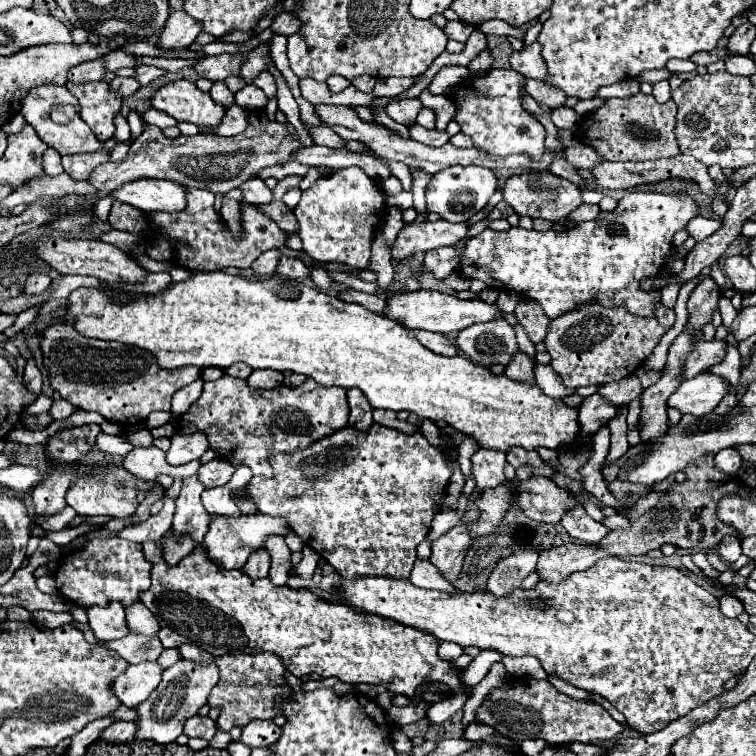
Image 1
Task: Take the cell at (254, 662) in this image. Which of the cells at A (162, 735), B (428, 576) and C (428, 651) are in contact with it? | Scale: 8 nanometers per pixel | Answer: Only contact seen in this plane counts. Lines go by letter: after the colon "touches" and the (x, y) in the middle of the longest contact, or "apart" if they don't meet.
A: touches (217, 682)
B: apart
C: touches (256, 653)

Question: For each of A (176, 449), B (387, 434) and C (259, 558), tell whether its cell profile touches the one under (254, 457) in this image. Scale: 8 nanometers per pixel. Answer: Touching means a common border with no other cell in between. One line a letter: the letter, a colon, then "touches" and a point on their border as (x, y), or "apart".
A: touches (197, 432)
B: touches (294, 452)
C: apart

